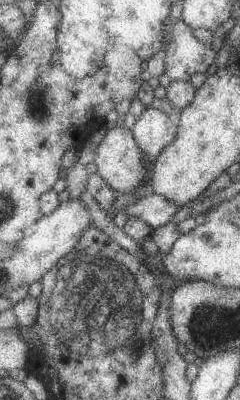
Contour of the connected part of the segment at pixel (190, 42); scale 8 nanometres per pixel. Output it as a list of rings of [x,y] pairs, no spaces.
[[[180,18],[173,26],[172,41],[165,51],[165,73],[172,81],[174,79],[190,81],[190,77],[195,72],[202,72],[202,74],[207,75],[206,70],[212,66],[212,62],[214,62],[218,53],[212,50],[211,44],[204,45],[200,40],[196,39],[192,33],[193,29],[184,22],[184,19]]]

